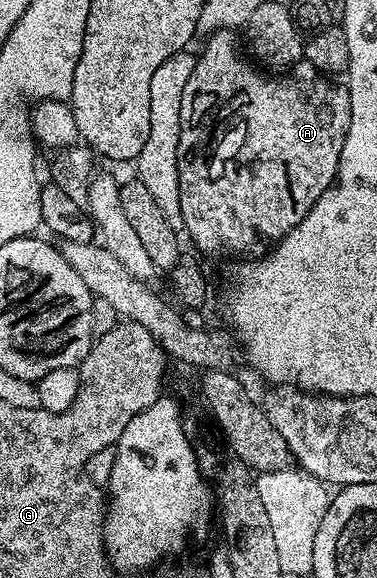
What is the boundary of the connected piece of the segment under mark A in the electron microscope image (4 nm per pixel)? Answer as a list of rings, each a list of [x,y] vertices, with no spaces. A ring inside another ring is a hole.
[[[233,30],[216,31],[204,41],[205,49],[196,53],[197,61],[191,79],[183,89],[183,98],[179,106],[179,210],[181,211],[180,223],[185,224],[193,244],[201,252],[209,256],[217,256],[221,251],[234,252],[237,258],[249,258],[254,254],[261,254],[291,230],[299,226],[307,218],[307,214],[319,202],[319,198],[328,190],[333,181],[337,179],[339,162],[343,154],[343,142],[347,142],[347,130],[351,126],[351,98],[348,87],[344,83],[336,84],[336,79],[320,72],[315,66],[301,62],[296,65],[297,84],[284,84],[273,76],[264,76],[256,72],[245,61],[243,53],[237,49],[238,33]]]

